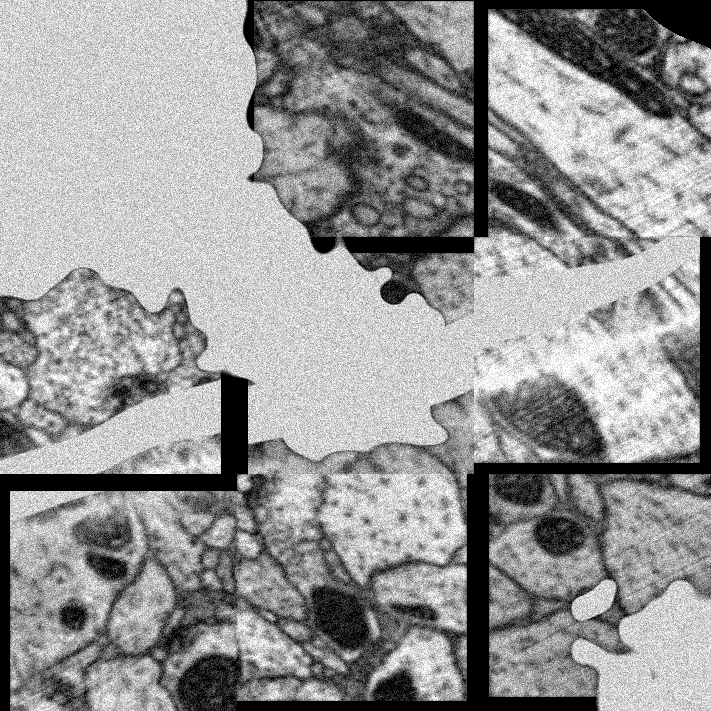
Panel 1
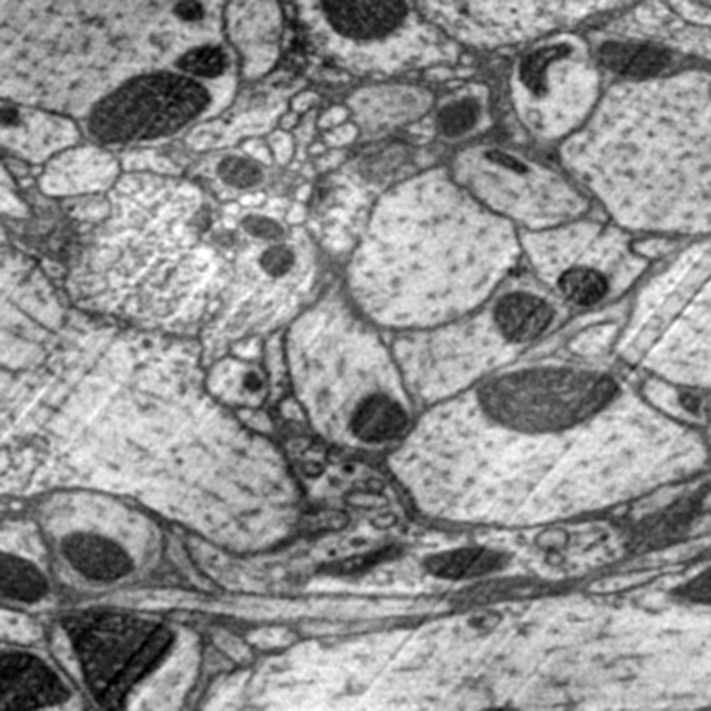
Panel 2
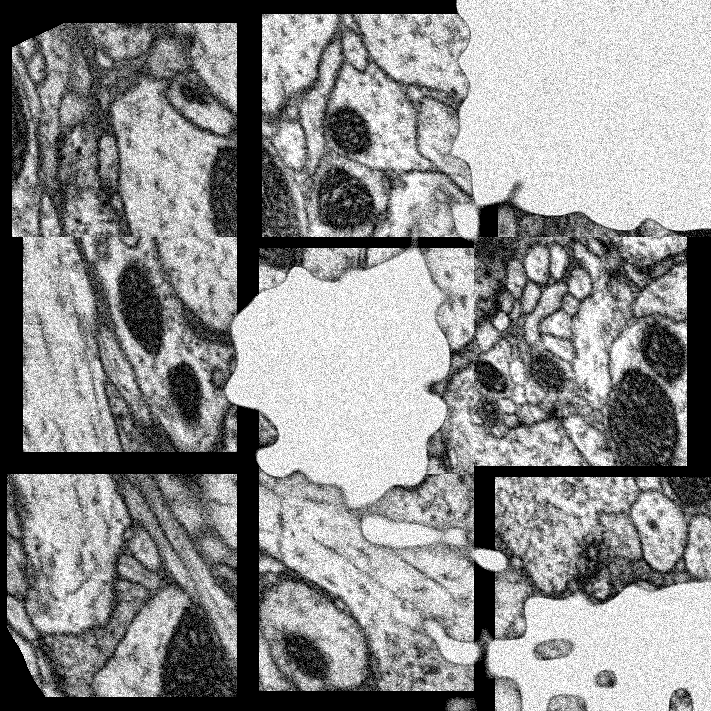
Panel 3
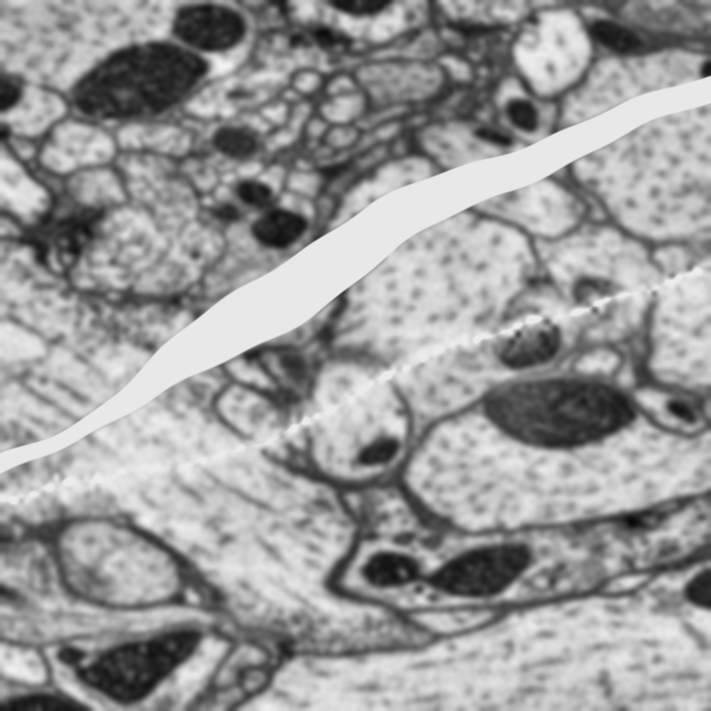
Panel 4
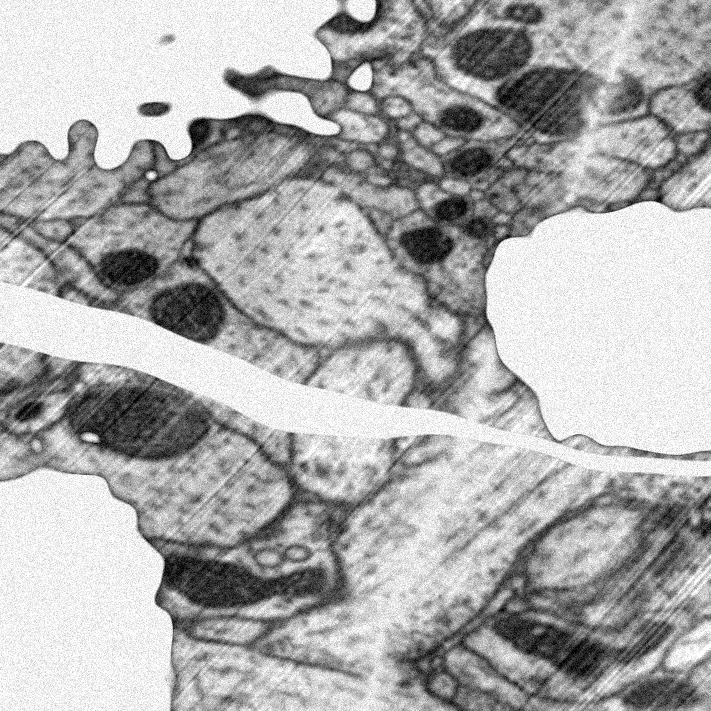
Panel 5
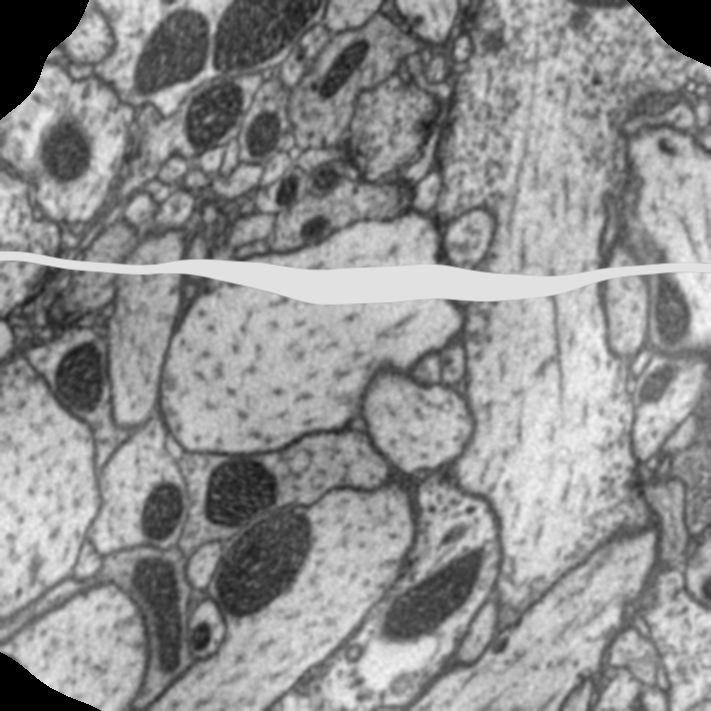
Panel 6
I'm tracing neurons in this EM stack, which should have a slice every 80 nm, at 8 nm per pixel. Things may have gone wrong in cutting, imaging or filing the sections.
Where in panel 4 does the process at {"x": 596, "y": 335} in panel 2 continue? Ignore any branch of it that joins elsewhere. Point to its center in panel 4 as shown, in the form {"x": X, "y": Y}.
{"x": 602, "y": 362}

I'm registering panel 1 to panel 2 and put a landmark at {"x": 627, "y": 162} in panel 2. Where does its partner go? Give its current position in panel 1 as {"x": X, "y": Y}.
{"x": 536, "y": 669}

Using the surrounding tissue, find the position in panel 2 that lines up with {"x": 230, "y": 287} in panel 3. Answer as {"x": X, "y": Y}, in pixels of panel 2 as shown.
{"x": 459, "y": 470}

